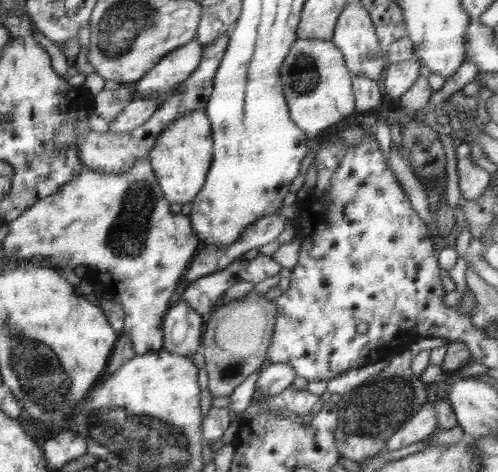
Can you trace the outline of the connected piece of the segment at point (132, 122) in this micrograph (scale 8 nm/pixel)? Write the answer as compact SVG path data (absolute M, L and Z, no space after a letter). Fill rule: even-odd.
M134 98L113 121L109 122L108 133L128 133L144 124L156 112L162 100Z

